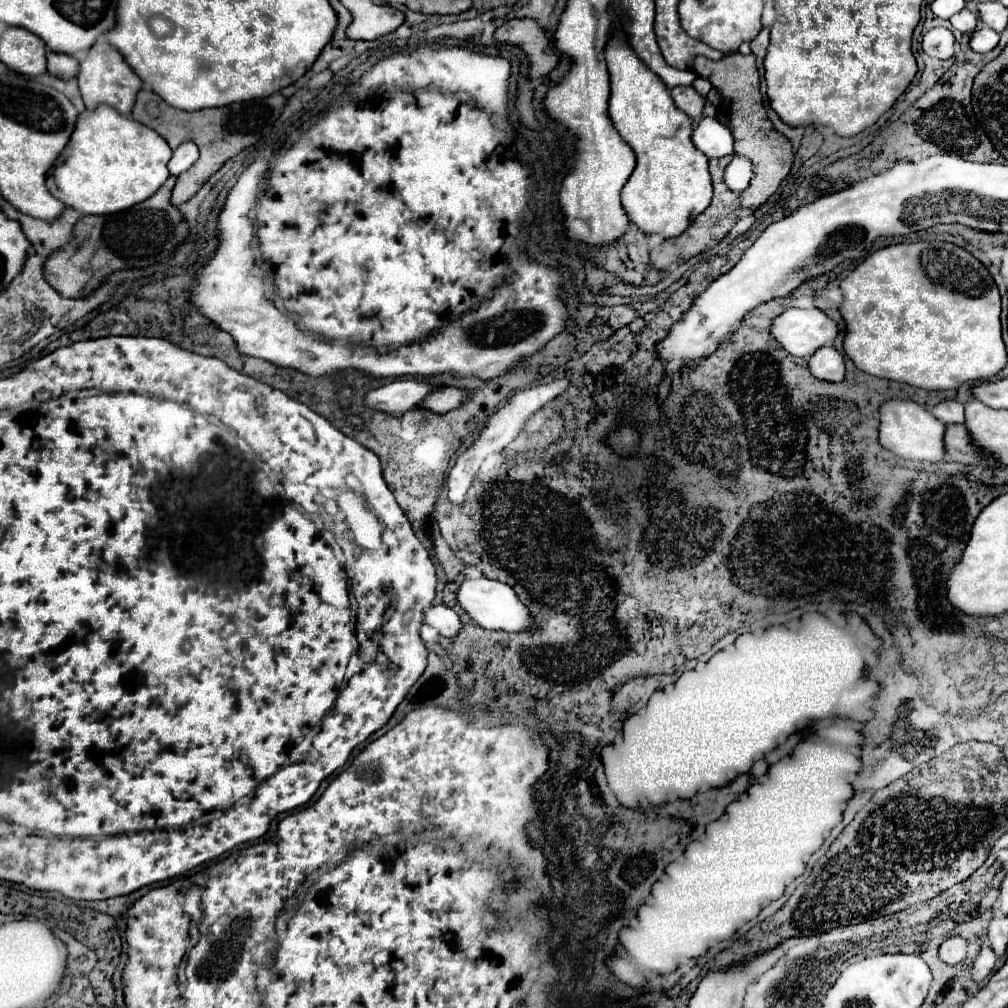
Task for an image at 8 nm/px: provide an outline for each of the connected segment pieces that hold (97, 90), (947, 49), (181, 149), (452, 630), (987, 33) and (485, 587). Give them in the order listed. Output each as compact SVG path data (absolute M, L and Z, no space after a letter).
M105 39L95 41L93 47L87 51L87 57L81 61L81 69L79 69L77 79L79 79L79 91L83 95L87 109L95 109L97 105L105 103L105 105L115 107L121 115L131 113L133 103L135 103L135 95L141 89L139 77L125 63L123 55L117 49L113 49Z
M935 27L923 35L923 51L935 59L951 59L955 53L955 37L949 29Z
M185 141L185 143L181 143L181 145L173 151L173 157L171 157L171 161L167 163L167 169L169 169L169 173L171 173L173 177L177 177L177 175L181 175L183 171L187 171L187 169L197 161L197 157L199 157L197 145L191 143L191 141Z
M433 605L425 611L425 619L423 619L427 625L435 627L443 637L453 637L459 633L461 629L461 621L459 621L459 615L449 609L447 605Z
M983 25L971 33L971 49L977 53L987 53L987 51L995 49L997 43L999 43L999 33L989 29L987 25Z
M487 577L465 579L459 585L457 601L459 601L461 609L483 629L503 629L503 631L509 631L509 633L533 629L533 619L529 615L529 609L519 601L517 593L501 581L493 581L493 579L487 579Z

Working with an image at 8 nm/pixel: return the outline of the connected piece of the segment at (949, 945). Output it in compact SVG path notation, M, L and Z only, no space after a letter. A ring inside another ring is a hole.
M949 937L939 947L939 955L947 965L957 965L967 957L967 941L963 937Z

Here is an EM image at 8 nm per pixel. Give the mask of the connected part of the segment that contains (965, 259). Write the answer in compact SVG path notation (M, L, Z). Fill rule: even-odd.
M919 241L919 243L901 243L901 245L883 247L875 253L869 253L865 257L865 261L861 261L841 281L841 291L843 291L843 303L839 305L839 311L845 319L845 353L855 363L855 367L859 367L861 371L865 371L869 375L885 377L885 379L891 379L891 381L901 381L901 383L909 383L913 387L935 391L935 389L957 389L965 381L995 377L1007 365L1007 351L1005 351L1005 345L1003 345L1003 339L1001 339L1001 321L999 321L999 313L1001 313L999 289L993 283L985 265L981 261L977 261L971 253L967 253L965 249L961 249L953 243Z

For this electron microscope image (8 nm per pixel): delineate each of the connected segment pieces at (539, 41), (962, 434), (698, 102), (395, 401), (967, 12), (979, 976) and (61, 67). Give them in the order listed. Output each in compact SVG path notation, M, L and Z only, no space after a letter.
M509 19L497 29L495 37L499 41L519 43L525 49L531 57L531 77L547 75L559 63L559 53L535 19Z
M961 423L947 425L943 441L945 441L945 457L951 461L983 465L983 467L997 467L991 459L985 459L981 455L981 451L975 451L975 447L971 447L969 433L967 433L965 425L961 425Z
M675 87L671 89L671 95L675 99L675 105L679 109L683 109L691 119L695 119L695 125L699 123L699 119L703 117L703 107L707 103L707 99L703 95L699 95L693 87Z
M395 379L389 385L369 391L363 397L363 405L389 413L389 415L403 415L403 411L415 409L419 401L425 399L427 393L433 391L433 385L415 381L415 379Z
M963 9L951 17L951 25L961 33L971 33L977 25L977 15L971 9Z
M983 947L977 961L975 961L975 965L973 965L973 969L971 969L971 979L975 983L983 983L991 975L991 971L995 967L995 961L997 961L997 955L993 953L993 949Z
M47 51L47 71L61 79L71 79L77 75L79 63L73 55L63 55L55 51Z

